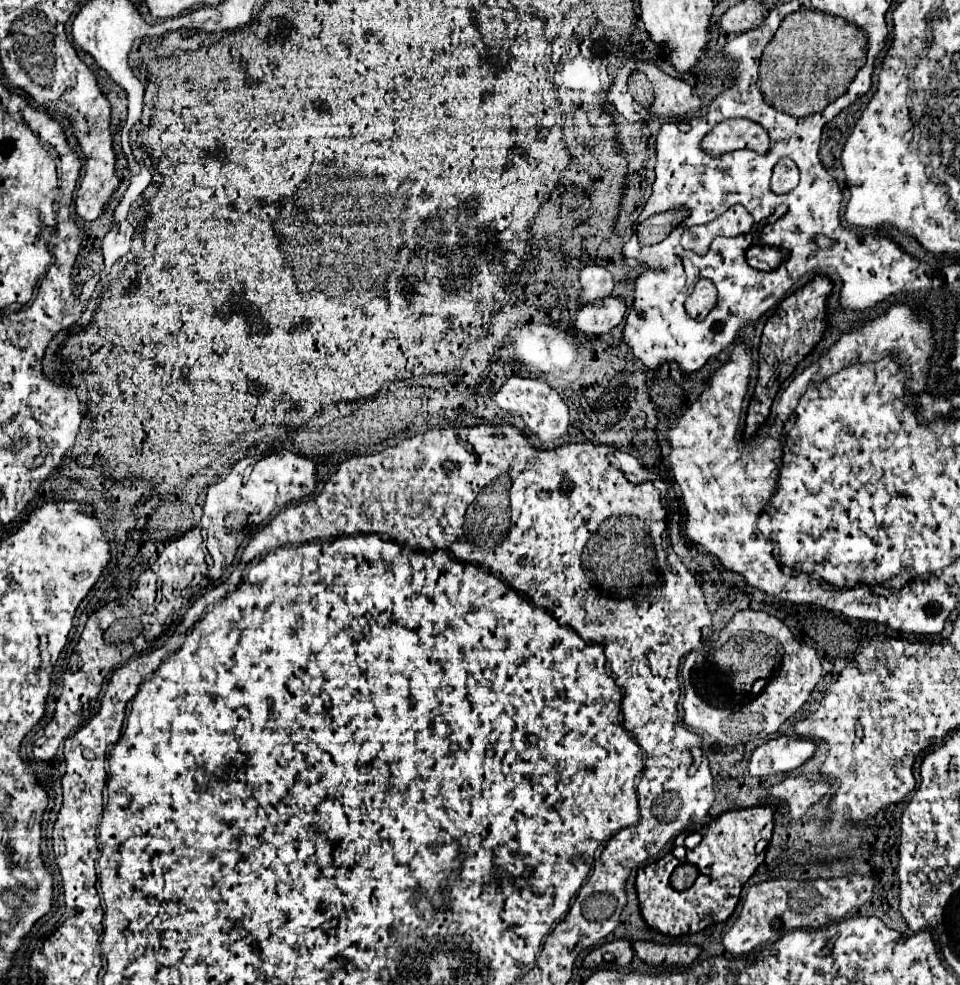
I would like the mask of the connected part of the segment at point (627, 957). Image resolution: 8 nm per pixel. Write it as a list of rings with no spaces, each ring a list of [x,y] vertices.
[[[617,939],[609,945],[605,945],[605,949],[609,953],[609,957],[605,957],[605,961],[617,965],[617,967],[625,967],[631,963],[633,959],[633,949],[631,949],[631,943],[625,941],[625,939]]]

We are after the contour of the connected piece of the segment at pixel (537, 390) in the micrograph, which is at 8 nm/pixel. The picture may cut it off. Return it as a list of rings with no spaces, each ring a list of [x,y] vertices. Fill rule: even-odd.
[[[511,377],[497,393],[495,393],[495,403],[501,411],[511,413],[515,417],[521,417],[525,427],[537,437],[539,443],[549,445],[549,443],[559,443],[567,431],[569,431],[569,407],[565,401],[559,397],[555,389],[551,389],[547,383],[531,381],[531,379],[521,379],[521,377]]]

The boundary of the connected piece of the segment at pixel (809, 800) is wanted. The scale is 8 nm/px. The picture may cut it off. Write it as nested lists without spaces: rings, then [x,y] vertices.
[[[787,777],[785,781],[771,787],[771,795],[777,797],[779,801],[787,803],[789,815],[793,819],[799,819],[827,791],[829,791],[827,783],[823,783],[823,781],[807,781],[803,777]]]

